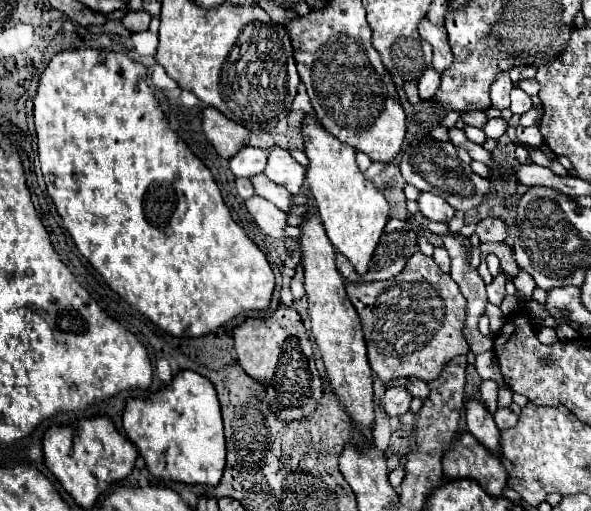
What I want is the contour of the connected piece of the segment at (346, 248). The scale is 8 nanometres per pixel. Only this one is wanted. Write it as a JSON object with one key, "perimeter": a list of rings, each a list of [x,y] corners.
{"perimeter":[[[307,112],[301,126],[301,134],[305,144],[305,154],[309,158],[307,186],[317,202],[323,228],[331,244],[343,256],[349,258],[349,262],[355,266],[359,274],[365,274],[369,270],[369,262],[375,252],[375,246],[389,220],[389,204],[383,192],[371,180],[367,180],[359,170],[355,162],[357,150],[337,140],[333,134],[329,134],[319,124],[313,112]]]}

